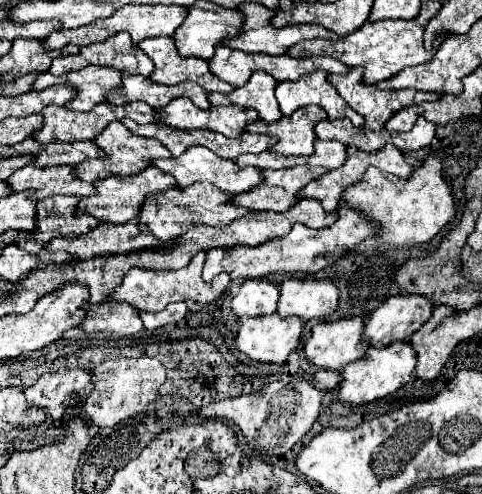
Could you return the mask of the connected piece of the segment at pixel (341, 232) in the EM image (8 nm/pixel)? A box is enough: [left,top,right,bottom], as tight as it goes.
[201,205,377,281]

